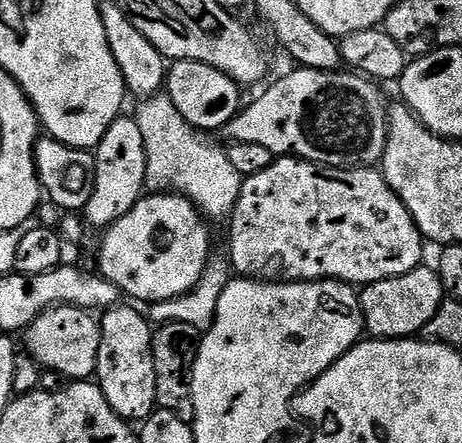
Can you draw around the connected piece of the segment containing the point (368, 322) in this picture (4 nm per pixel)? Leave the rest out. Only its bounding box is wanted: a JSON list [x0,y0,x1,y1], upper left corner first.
[359,266,446,340]

